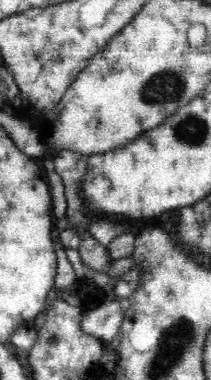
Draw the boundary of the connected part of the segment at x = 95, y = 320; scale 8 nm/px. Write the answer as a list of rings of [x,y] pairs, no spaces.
[[[105,299],[83,315],[82,329],[103,343],[109,343],[119,336],[127,307],[125,302]]]

